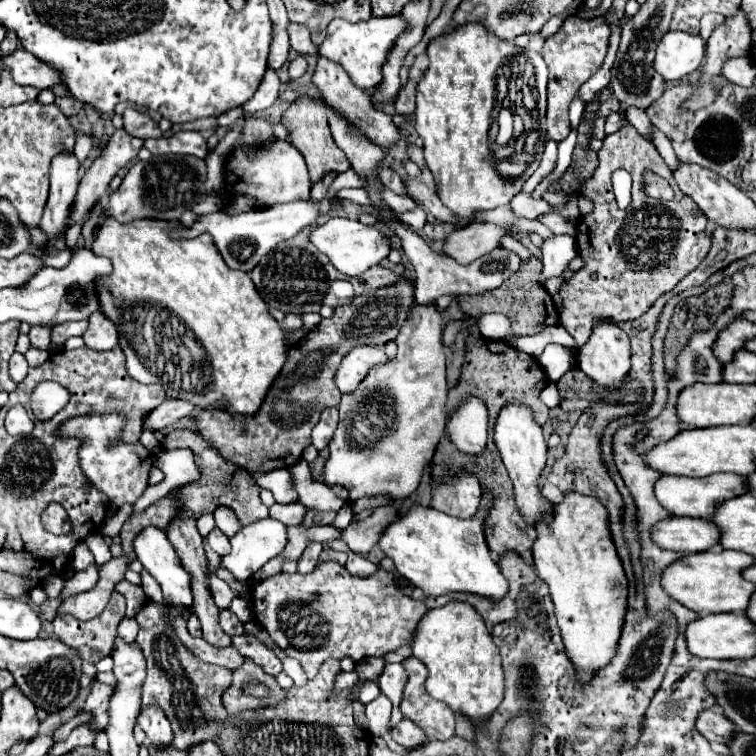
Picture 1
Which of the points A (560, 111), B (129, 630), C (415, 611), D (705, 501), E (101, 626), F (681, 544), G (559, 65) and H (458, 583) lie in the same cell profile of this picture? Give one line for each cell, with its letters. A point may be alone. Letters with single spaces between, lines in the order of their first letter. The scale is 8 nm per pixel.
A G
B
C
D
E
F
H

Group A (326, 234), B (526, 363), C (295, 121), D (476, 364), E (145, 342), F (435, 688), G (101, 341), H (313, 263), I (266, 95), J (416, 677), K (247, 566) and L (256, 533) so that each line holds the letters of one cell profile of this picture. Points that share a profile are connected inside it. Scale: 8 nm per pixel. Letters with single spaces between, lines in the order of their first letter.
A
B D
C
E
F
G
H
I
J
K L

